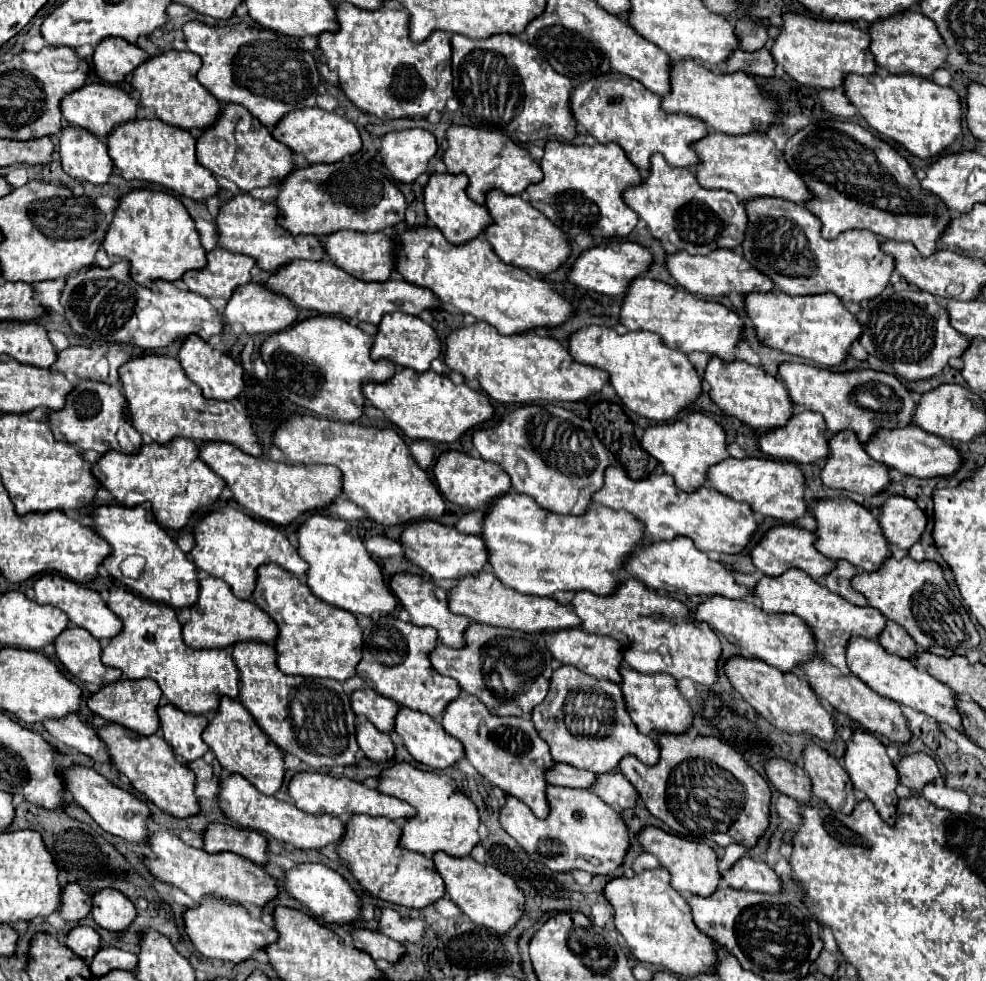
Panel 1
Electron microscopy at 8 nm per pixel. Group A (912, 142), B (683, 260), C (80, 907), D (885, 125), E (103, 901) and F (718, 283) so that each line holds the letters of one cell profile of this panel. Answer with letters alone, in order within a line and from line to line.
A D
B F
C
E

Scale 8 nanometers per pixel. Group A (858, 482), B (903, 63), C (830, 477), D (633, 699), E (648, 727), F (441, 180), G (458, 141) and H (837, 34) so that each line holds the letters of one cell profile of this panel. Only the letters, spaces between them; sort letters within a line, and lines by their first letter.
A C
B
D E
F
G
H

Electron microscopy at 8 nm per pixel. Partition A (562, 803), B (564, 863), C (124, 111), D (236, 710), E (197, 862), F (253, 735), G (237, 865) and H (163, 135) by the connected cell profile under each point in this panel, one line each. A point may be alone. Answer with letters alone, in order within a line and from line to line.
A B
C
D F
E G
H

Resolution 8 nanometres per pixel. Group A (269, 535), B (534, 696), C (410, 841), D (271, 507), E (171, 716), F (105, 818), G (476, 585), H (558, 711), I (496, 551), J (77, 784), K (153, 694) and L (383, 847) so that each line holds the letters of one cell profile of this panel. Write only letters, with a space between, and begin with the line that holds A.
A
B
C
D
E
F J
G
H
I
K
L

